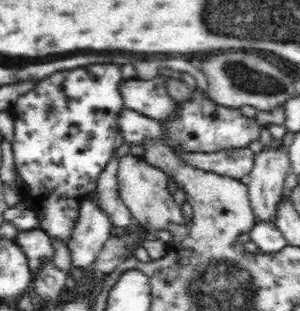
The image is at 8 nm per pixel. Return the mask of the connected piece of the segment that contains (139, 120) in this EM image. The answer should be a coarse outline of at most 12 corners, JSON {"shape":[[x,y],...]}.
{"shape":[[120,110],[116,132],[129,147],[168,138],[156,119]]}

